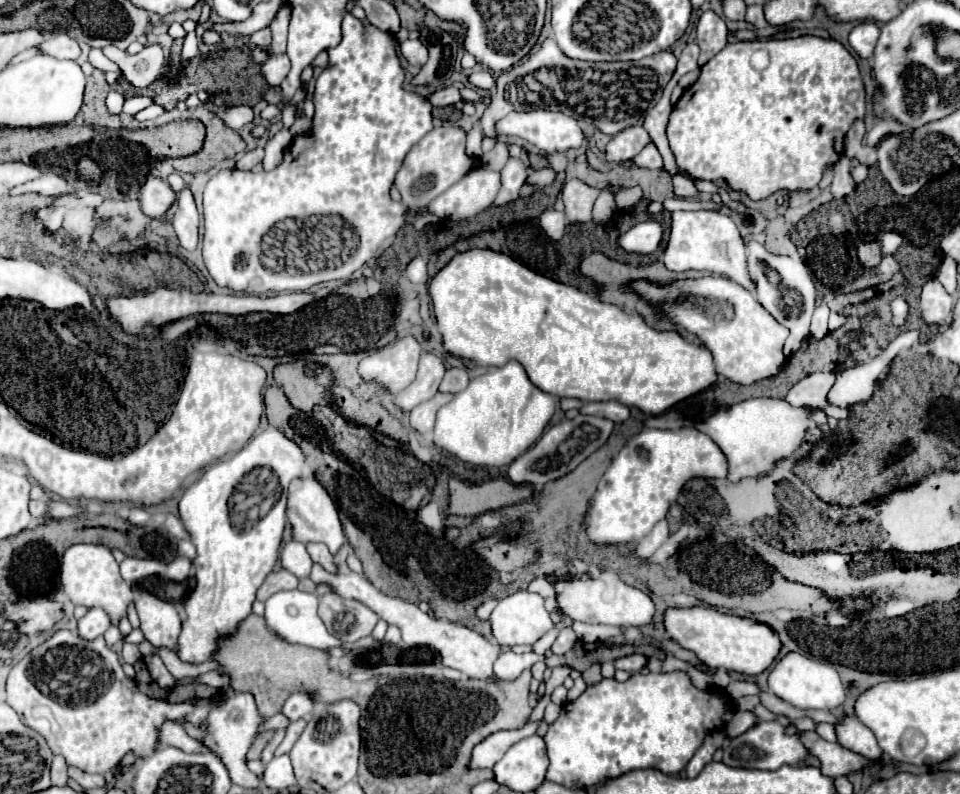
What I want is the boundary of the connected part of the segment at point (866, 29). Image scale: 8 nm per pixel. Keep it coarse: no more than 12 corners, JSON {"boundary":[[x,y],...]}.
{"boundary":[[874,21],[856,25],[850,45],[872,59],[880,27]]}

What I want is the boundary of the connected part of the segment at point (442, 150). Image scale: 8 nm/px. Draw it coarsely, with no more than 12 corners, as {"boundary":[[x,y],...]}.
{"boundary":[[436,127],[410,149],[394,183],[420,227],[428,203],[478,163],[466,133]]}

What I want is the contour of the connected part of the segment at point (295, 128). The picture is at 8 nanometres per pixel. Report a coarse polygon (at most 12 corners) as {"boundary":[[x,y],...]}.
{"boundary":[[306,117],[295,120],[289,128],[293,137],[311,130],[312,120]]}

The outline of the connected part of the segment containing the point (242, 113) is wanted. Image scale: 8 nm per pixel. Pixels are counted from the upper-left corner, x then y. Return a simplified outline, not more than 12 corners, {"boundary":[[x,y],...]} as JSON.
{"boundary":[[232,107],[228,113],[216,113],[230,129],[256,119],[252,107]]}

